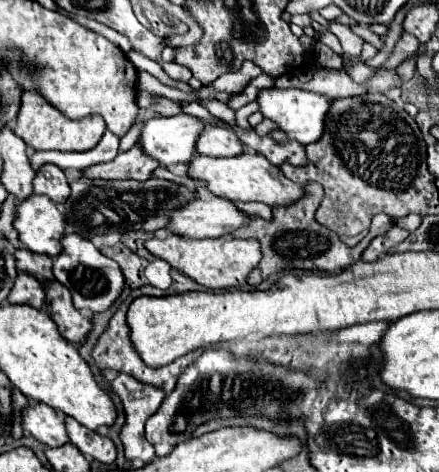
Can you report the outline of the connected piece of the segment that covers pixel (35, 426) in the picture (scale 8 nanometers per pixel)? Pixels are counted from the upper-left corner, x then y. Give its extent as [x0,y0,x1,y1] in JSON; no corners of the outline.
[22,403,68,447]

